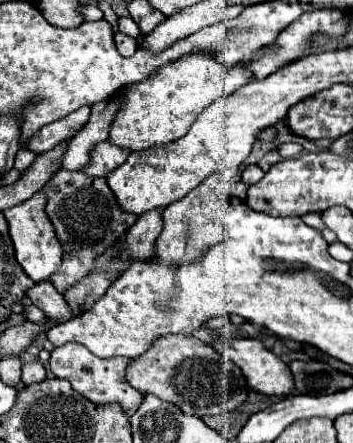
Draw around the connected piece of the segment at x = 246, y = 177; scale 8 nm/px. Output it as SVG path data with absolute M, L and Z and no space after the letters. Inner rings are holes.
M249 164L245 170L243 170L243 174L241 174L241 180L245 182L245 184L255 184L257 180L261 180L263 178L263 170L257 166L257 164Z

